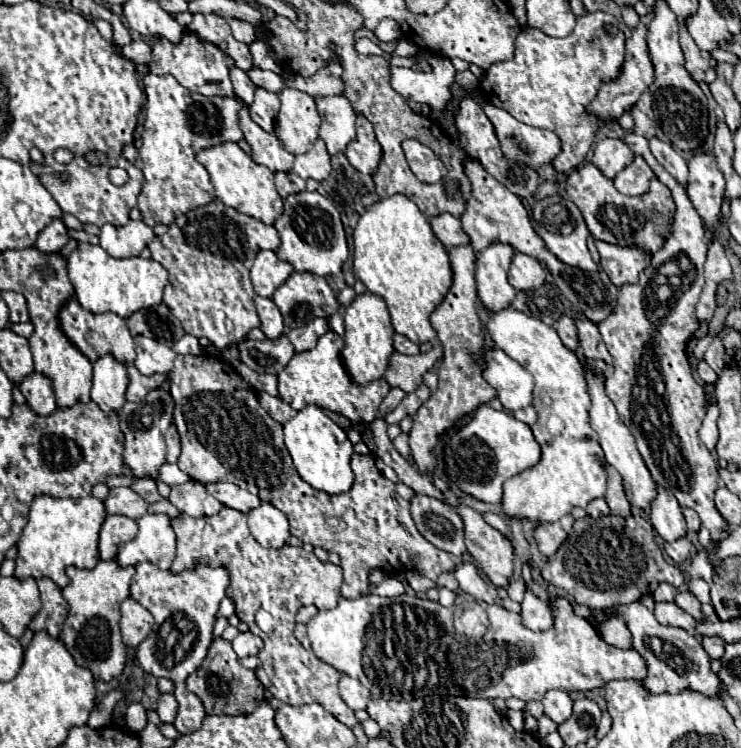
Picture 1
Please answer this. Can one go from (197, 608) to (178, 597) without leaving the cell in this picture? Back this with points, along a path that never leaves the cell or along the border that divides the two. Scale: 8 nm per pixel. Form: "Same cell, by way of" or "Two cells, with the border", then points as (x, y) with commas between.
Same cell, by way of (187, 605)

